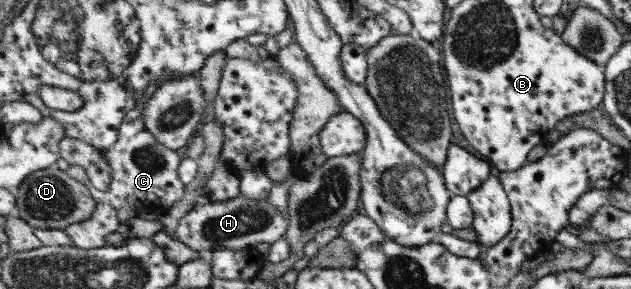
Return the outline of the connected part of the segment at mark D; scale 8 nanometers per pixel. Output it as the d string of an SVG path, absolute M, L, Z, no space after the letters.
M55 166L36 171L27 176L18 189L16 214L36 229L63 229L88 220L97 209L92 189L72 178L69 172Z

